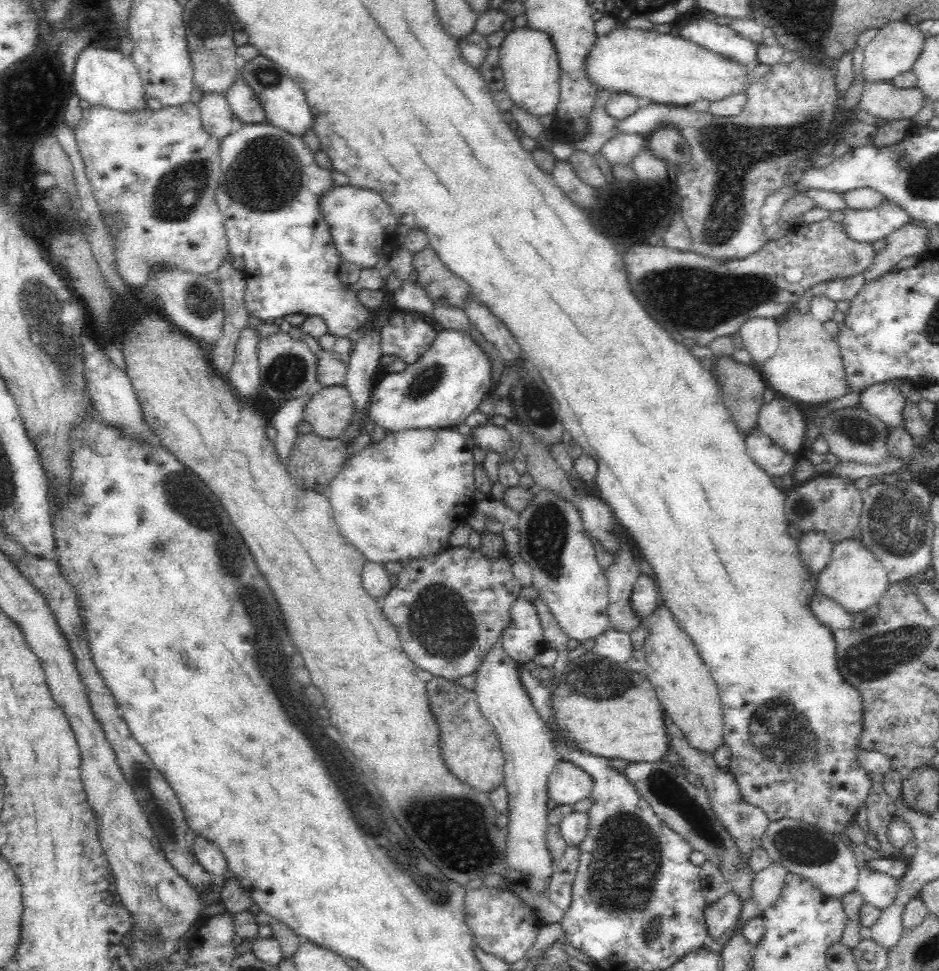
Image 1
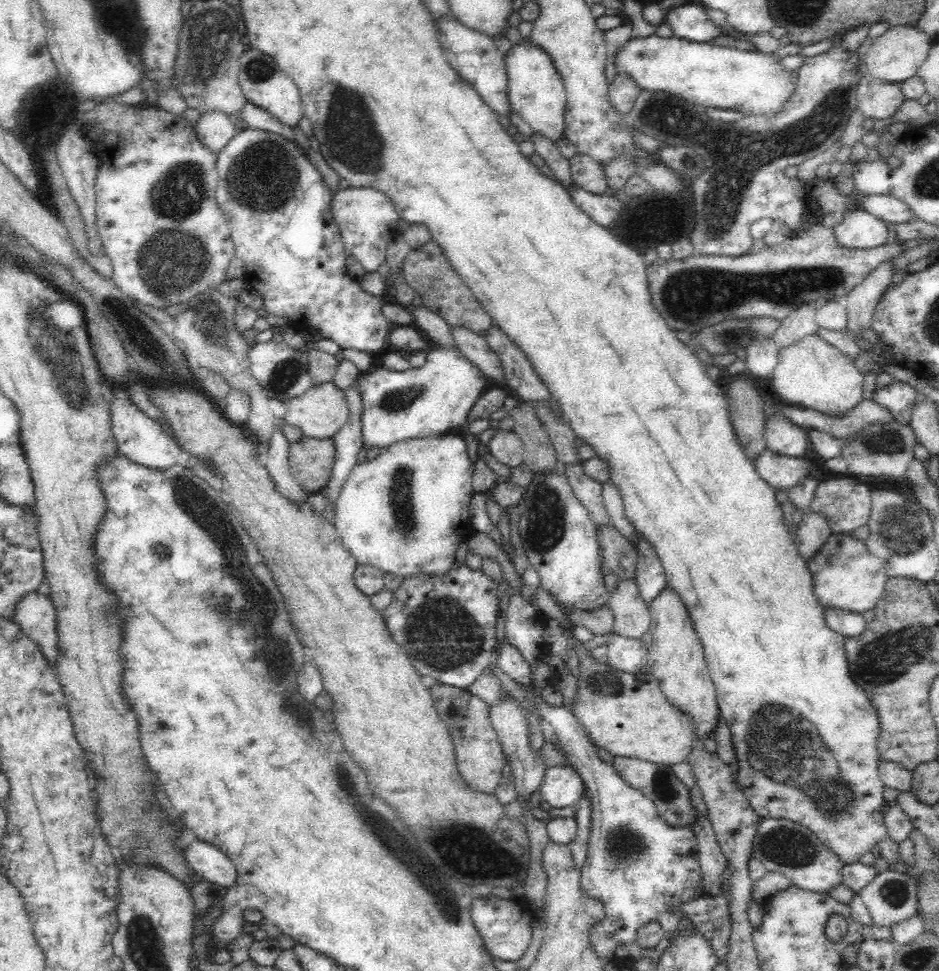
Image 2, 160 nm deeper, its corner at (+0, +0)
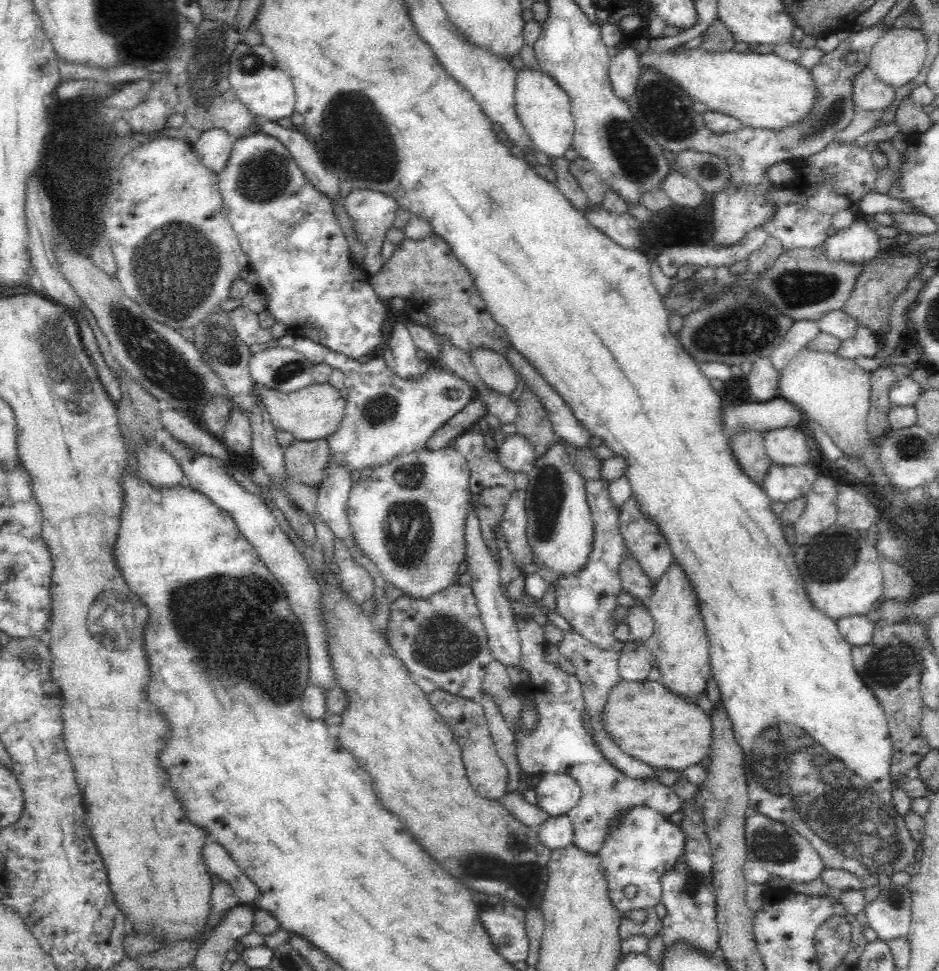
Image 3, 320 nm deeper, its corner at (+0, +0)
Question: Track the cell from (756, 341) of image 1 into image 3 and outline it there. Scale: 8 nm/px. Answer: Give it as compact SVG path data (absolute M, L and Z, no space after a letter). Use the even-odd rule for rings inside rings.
M770 357L758 358L748 376L748 394L756 402L768 402L778 397L779 374L772 366Z

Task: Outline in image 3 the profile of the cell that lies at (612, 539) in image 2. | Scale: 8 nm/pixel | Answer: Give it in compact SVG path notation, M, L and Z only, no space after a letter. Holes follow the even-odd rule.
M626 554L620 563L620 578L623 590L635 598L648 600L655 591L656 581L642 570L640 563L631 554Z

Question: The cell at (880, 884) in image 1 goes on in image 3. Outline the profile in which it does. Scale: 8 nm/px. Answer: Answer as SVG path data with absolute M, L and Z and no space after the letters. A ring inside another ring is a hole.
M907 886L892 888L866 908L869 927L876 931L876 939L891 941L906 937L911 926L910 890Z

